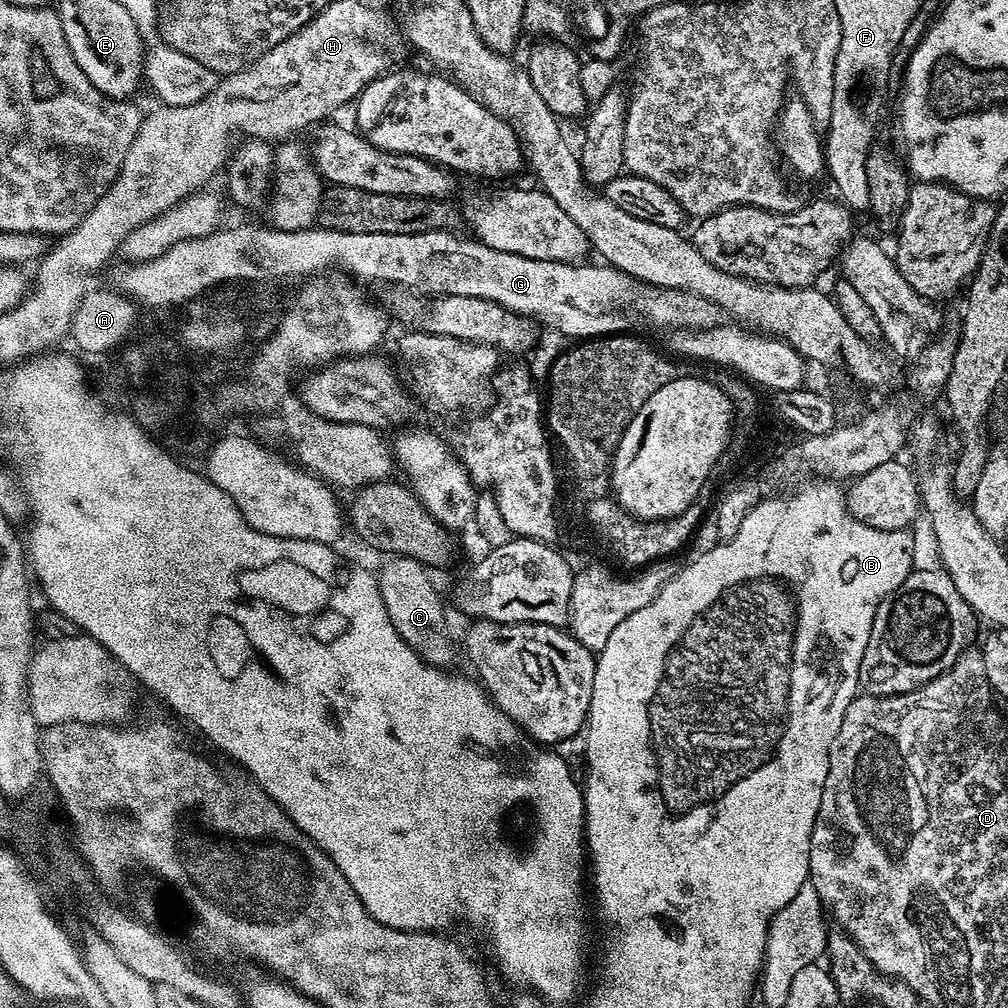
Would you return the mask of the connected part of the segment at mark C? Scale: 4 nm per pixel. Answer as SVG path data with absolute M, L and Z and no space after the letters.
M409 556L385 559L378 573L378 583L386 614L394 622L394 630L427 664L448 666L452 660L452 640L444 629L444 604L432 585L433 573Z

